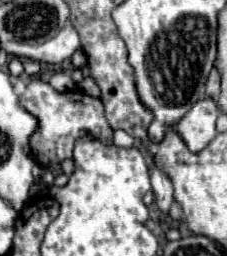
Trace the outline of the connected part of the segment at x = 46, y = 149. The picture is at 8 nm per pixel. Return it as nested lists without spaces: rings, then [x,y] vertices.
[[[31,80],[27,84],[27,90],[19,96],[19,104],[23,110],[33,114],[39,122],[35,134],[29,138],[31,152],[35,160],[43,166],[59,166],[61,160],[71,158],[73,152],[73,142],[83,136],[85,132],[91,132],[95,138],[99,138],[103,144],[113,142],[113,130],[105,118],[103,102],[99,98],[87,96],[83,90],[73,90],[73,92],[55,92],[47,82],[43,80]]]

